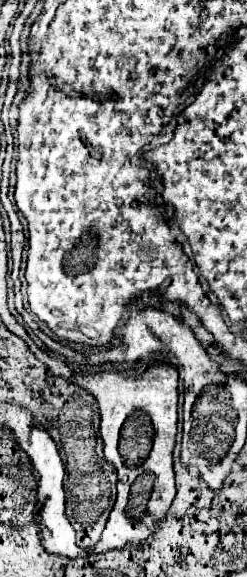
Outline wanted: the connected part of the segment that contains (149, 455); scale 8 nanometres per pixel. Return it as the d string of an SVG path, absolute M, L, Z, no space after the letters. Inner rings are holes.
M26 340L30 350L52 374L90 390L100 404L100 436L104 440L104 456L118 470L118 496L110 512L106 528L112 532L102 532L98 540L98 552L108 552L112 548L124 548L128 540L144 544L150 532L164 520L174 494L174 470L172 470L172 450L176 442L176 422L178 422L178 370L172 364L154 364L140 370L140 374L128 376L120 372L98 372L94 376L74 375L63 360L49 357L48 352ZM134 482L144 482L144 504L138 508L140 500L132 492Z

